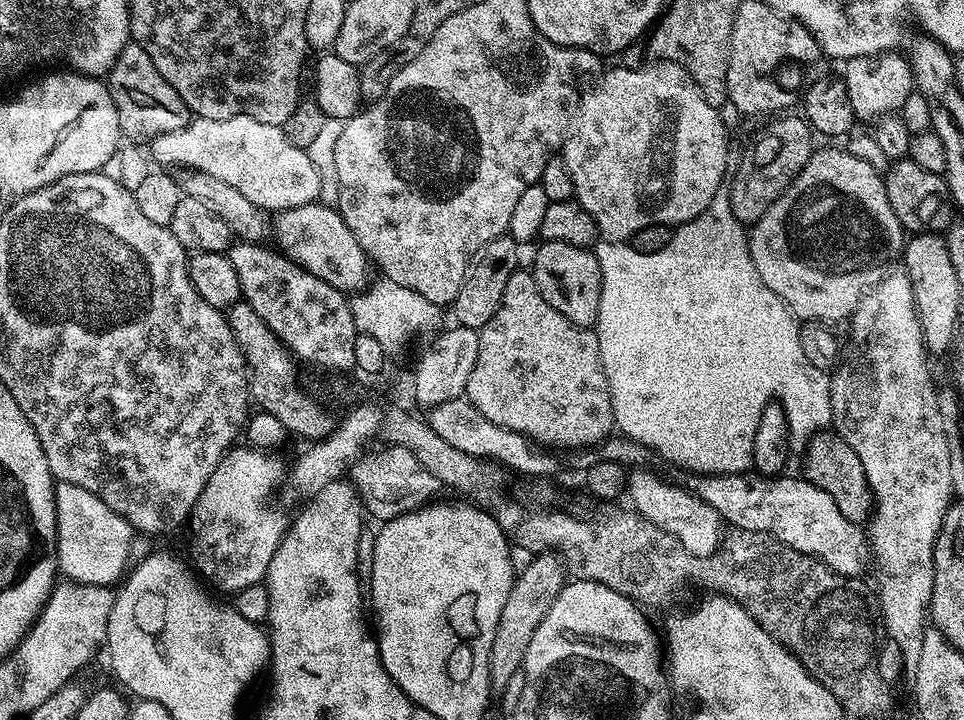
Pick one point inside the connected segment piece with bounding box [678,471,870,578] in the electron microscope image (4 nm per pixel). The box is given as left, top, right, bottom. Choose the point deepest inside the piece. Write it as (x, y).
(794, 512)

